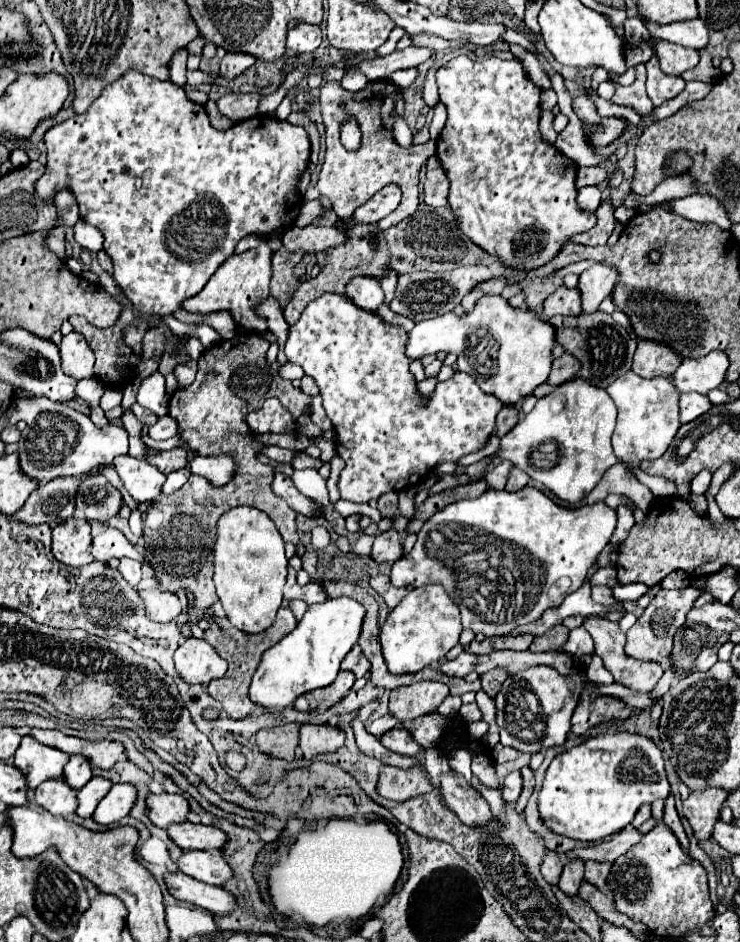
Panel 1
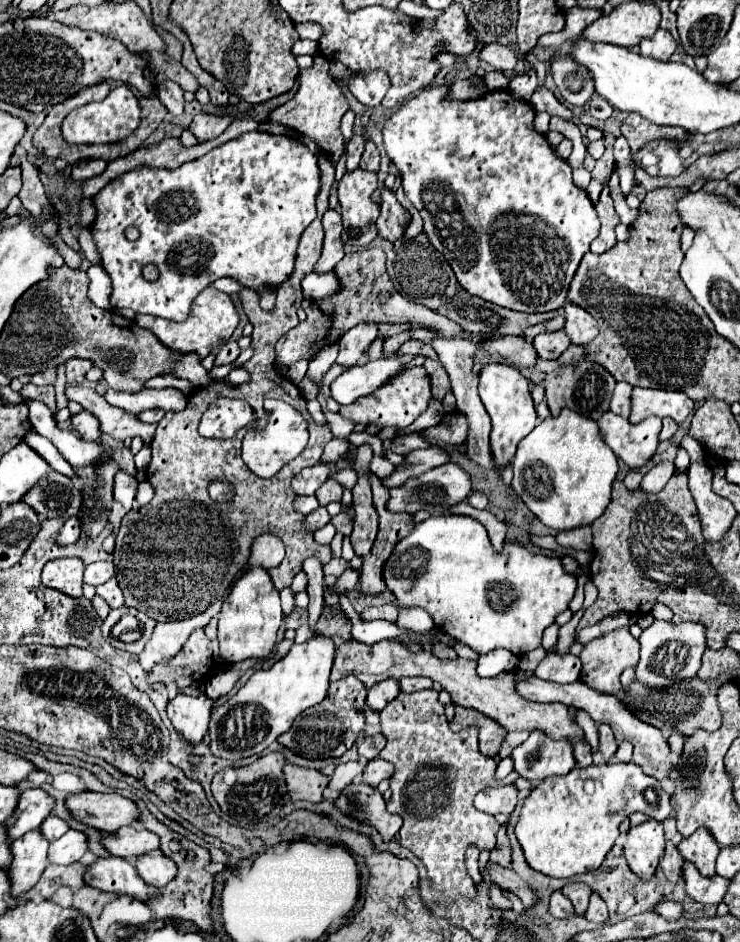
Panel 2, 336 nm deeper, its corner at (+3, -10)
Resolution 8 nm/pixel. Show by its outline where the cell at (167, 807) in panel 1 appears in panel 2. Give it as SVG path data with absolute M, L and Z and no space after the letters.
M79 792L67 796L67 810L77 822L83 822L101 832L115 832L119 826L137 822L139 810L135 802L119 794L97 794L97 792Z

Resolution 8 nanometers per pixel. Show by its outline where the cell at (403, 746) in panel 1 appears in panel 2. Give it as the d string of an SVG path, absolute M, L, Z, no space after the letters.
M381 758L369 760L367 766L365 766L365 770L363 770L363 782L369 784L369 786L377 786L381 780L391 778L391 776L393 776L391 762L381 760Z

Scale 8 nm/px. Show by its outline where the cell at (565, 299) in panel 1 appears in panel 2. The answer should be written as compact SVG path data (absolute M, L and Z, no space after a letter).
M565 330L545 332L533 340L533 348L537 350L537 356L541 360L557 360L563 354L563 350L567 350L569 344L571 340L567 340Z

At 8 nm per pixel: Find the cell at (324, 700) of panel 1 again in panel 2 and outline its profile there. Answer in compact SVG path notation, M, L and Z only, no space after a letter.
M345 676L337 682L331 682L327 698L319 706L303 712L299 718L295 718L291 730L285 732L283 736L279 736L277 742L281 746L289 748L291 752L295 752L303 758L309 758L309 760L343 756L355 744L359 732L365 726L365 716L363 716L365 696L367 696L367 688L355 676Z

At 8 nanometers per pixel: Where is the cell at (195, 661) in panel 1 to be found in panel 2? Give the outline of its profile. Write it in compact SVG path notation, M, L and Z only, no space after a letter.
M177 694L177 698L167 704L167 716L173 728L189 746L197 746L207 734L211 706L213 702L205 694L201 696Z

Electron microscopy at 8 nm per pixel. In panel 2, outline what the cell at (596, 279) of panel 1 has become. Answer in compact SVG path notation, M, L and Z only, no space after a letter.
M571 302L565 304L565 332L571 338L571 344L577 346L589 344L599 334L595 318L581 306Z

